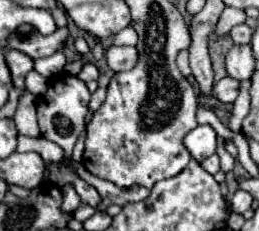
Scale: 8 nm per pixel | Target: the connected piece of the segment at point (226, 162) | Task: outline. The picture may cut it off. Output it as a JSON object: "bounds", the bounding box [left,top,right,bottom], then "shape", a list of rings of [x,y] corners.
{"bounds":[217,139,235,173],"shape":[[[219,139],[217,155],[221,157],[221,171],[223,171],[223,173],[229,173],[229,171],[233,169],[233,165],[235,165],[235,159],[225,151],[225,147],[223,147],[223,139]]]}

